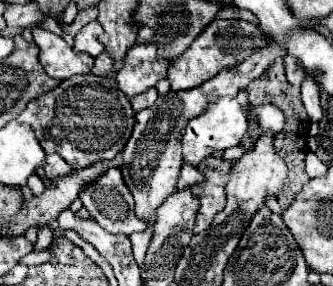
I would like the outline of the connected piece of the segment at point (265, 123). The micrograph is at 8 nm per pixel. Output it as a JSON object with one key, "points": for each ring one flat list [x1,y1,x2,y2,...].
{"points":[[259,105,259,107,257,107,257,121,261,121,261,127,263,127,265,131,277,135,277,133,283,129,285,117,283,117,283,113,281,113,277,107,273,107,273,105]]}

